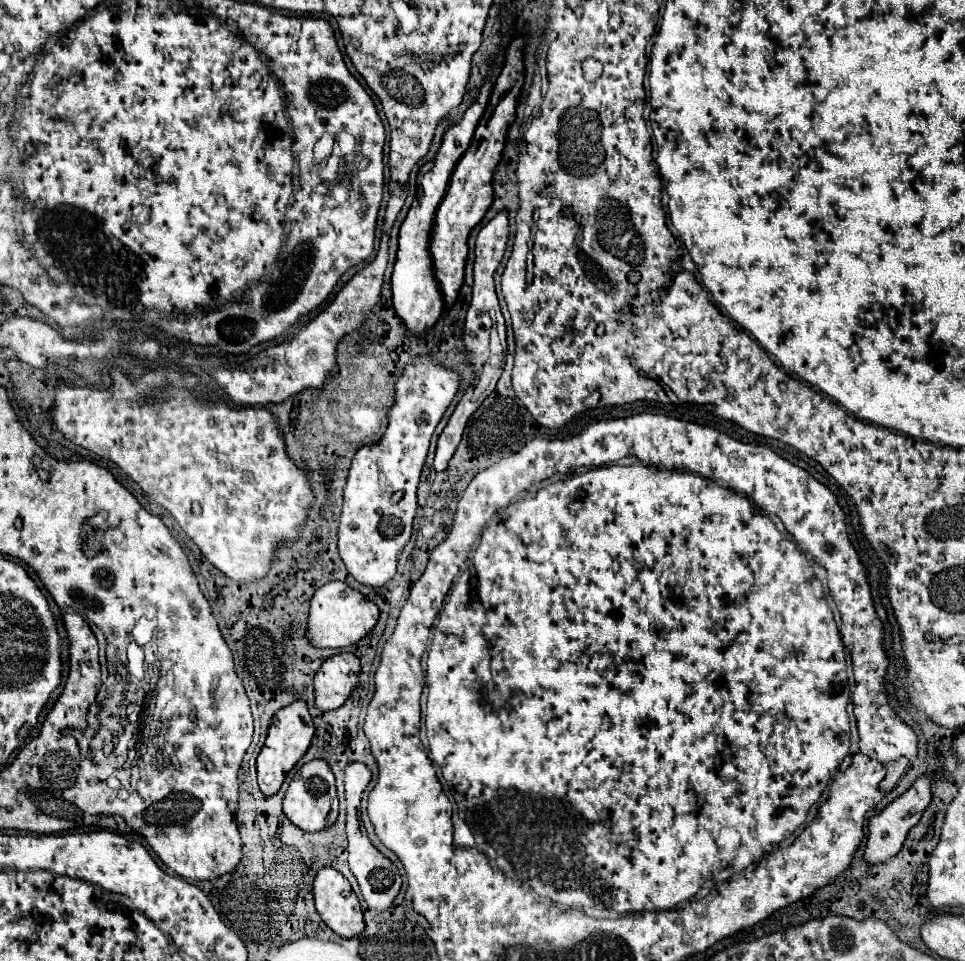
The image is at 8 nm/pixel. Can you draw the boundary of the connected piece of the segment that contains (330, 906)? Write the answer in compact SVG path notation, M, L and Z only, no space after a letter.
M326 866L314 878L314 902L320 918L342 938L358 936L364 930L362 908L350 882L334 868Z

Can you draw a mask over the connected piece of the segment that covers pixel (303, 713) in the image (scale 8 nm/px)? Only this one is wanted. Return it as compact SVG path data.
M296 700L294 704L290 704L290 706L276 712L276 716L274 716L274 720L270 724L264 748L260 750L258 760L256 760L258 786L266 796L272 796L272 794L276 794L280 790L280 786L284 782L284 776L304 756L304 752L308 750L312 738L314 738L314 724L312 724L312 718L308 714L308 708L306 708L304 700Z

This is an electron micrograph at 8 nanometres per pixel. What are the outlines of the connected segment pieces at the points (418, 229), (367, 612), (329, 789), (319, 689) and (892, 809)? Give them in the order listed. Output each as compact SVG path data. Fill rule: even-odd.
M486 80L480 90L476 100L472 102L472 106L464 112L462 120L452 124L442 140L442 146L436 154L436 158L432 162L426 162L420 172L418 172L418 190L416 190L416 198L410 206L410 212L406 216L406 220L400 226L400 246L398 246L398 258L394 264L394 272L392 272L392 300L394 300L394 310L398 312L398 316L404 320L406 328L414 334L420 334L428 328L432 328L432 324L440 318L442 310L444 310L444 298L442 298L442 290L438 286L438 280L434 276L434 264L432 264L432 254L430 254L430 234L432 234L432 224L434 224L434 216L436 210L448 190L448 182L450 176L460 160L460 156L468 150L468 144L472 140L472 134L476 130L476 124L482 118L482 112L488 104L488 96L492 90L492 82Z
M328 582L318 588L310 600L308 634L314 648L344 648L364 638L378 622L378 606L364 594L350 588L346 582Z
M310 760L298 770L294 780L290 782L282 808L284 808L286 818L290 822L294 822L298 828L302 828L306 832L318 832L336 822L338 814L330 814L330 808L336 802L338 802L338 798L336 798L334 774L332 774L330 766L326 764L326 760Z
M340 652L328 658L314 676L316 702L314 706L322 712L340 708L358 682L360 660L350 652Z
M920 776L902 796L898 796L890 806L886 806L880 814L870 818L870 838L868 838L868 846L866 846L866 854L864 858L870 864L878 864L878 862L886 862L888 858L896 856L898 850L902 848L906 834L910 832L912 826L918 824L922 812L928 808L930 800L932 800L932 784L934 784L934 776Z

